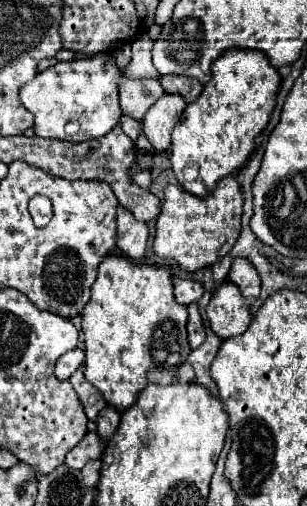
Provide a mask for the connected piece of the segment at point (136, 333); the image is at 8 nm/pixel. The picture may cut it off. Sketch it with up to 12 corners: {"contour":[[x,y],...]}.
{"contour":[[107,255],[85,379],[119,411],[191,353],[169,265]]}

